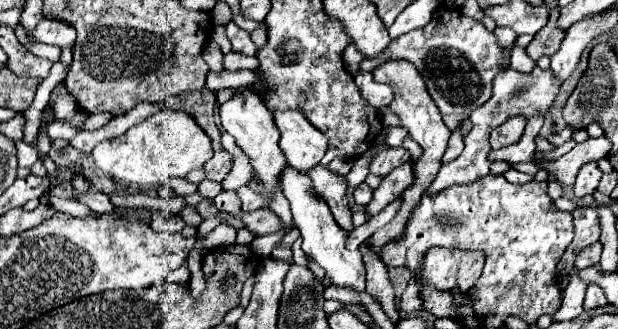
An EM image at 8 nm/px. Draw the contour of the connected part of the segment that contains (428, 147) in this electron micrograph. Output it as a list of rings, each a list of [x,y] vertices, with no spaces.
[[[394,60],[394,62],[382,64],[380,68],[374,70],[374,80],[376,82],[384,82],[384,84],[388,84],[394,90],[396,96],[394,96],[394,100],[390,104],[390,110],[394,110],[398,114],[398,118],[402,120],[402,126],[422,146],[422,156],[412,162],[414,164],[414,184],[410,188],[406,188],[406,192],[402,192],[402,208],[398,210],[398,214],[384,228],[380,228],[378,232],[374,232],[374,236],[370,236],[368,242],[366,242],[370,246],[370,250],[376,256],[380,256],[382,248],[390,240],[402,240],[402,232],[406,228],[406,220],[410,218],[410,212],[414,212],[414,204],[418,204],[418,200],[422,198],[422,194],[426,192],[426,188],[432,184],[434,176],[438,174],[438,170],[442,166],[442,156],[444,156],[446,146],[448,146],[450,130],[444,126],[442,114],[438,112],[438,106],[434,104],[434,100],[430,100],[430,94],[426,90],[426,84],[424,84],[420,72],[408,60]]]

